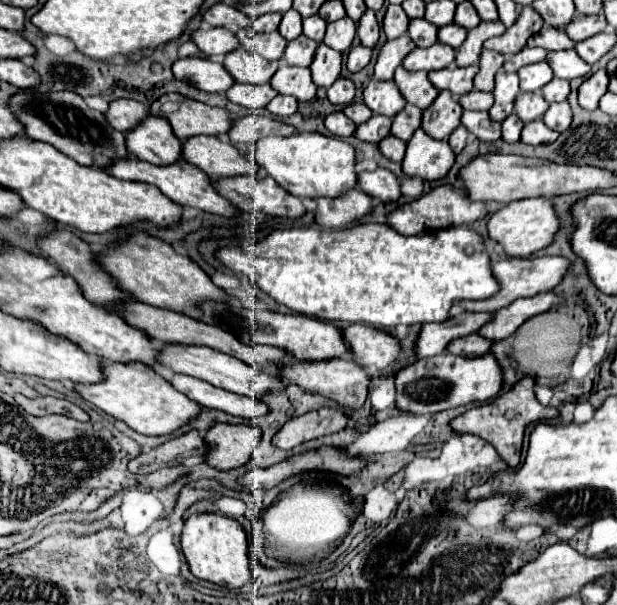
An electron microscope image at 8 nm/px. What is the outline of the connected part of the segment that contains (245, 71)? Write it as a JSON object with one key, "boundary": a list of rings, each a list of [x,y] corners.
{"boundary":[[[238,46],[224,58],[224,68],[230,72],[230,76],[236,82],[246,82],[246,84],[266,84],[278,70],[280,62],[278,60],[266,60],[258,54],[250,54],[248,50],[242,50]]]}

